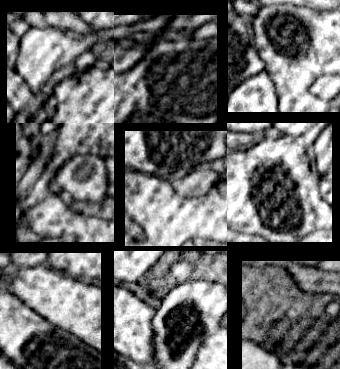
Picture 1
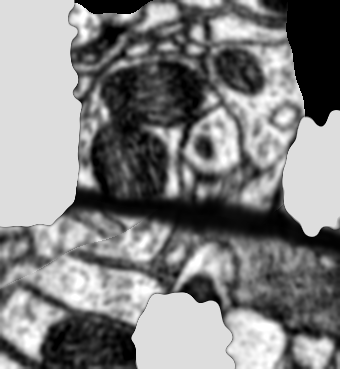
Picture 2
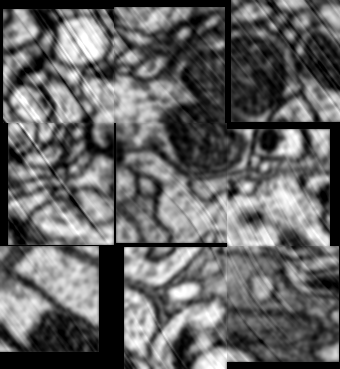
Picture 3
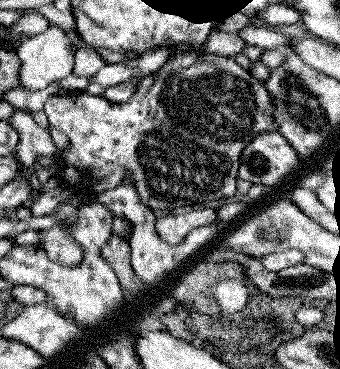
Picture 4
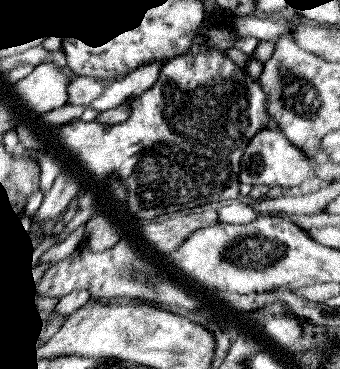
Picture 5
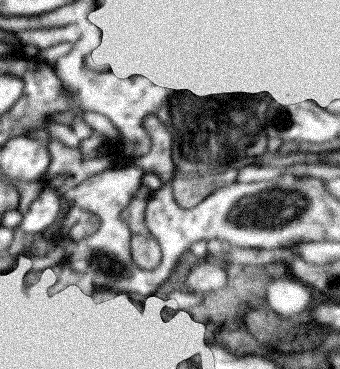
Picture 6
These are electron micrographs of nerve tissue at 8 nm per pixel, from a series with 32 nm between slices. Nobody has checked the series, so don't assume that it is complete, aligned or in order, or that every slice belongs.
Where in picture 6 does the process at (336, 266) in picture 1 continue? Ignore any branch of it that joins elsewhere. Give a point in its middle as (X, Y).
(319, 254)

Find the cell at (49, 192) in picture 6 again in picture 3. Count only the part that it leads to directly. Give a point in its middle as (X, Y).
(51, 156)

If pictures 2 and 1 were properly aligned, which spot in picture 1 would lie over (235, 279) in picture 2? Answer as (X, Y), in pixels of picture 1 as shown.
(220, 311)

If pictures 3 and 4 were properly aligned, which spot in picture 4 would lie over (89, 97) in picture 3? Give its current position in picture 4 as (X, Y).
(57, 124)

